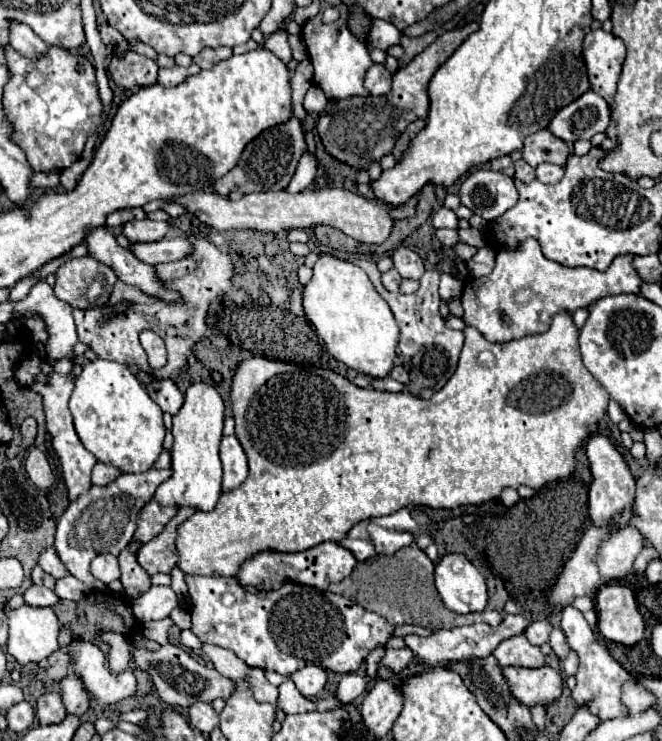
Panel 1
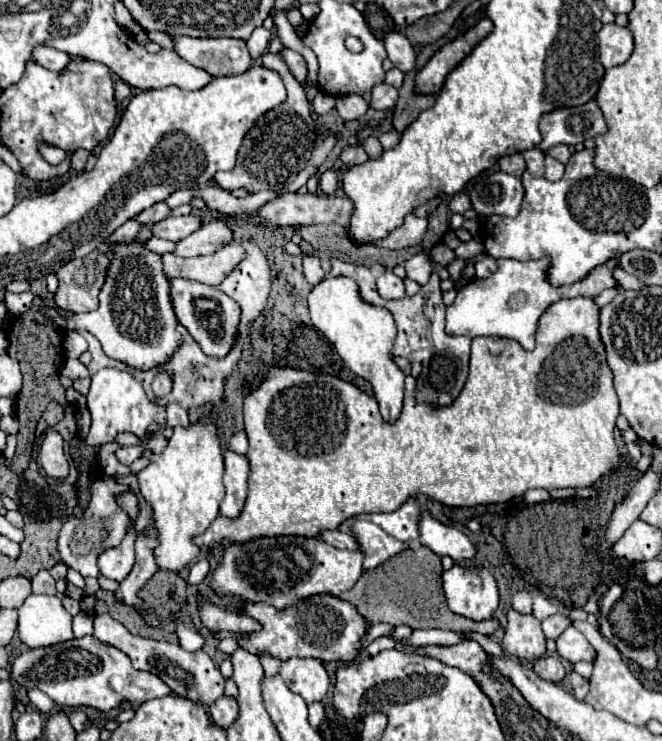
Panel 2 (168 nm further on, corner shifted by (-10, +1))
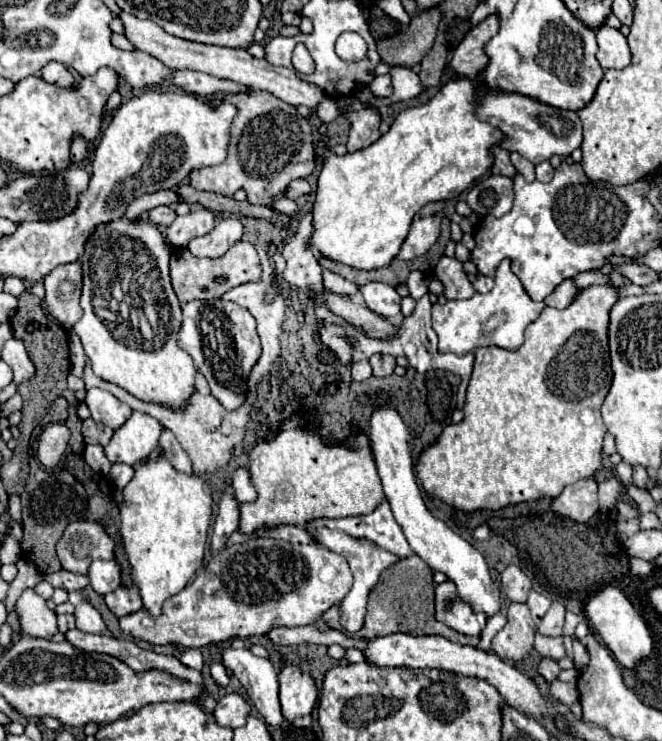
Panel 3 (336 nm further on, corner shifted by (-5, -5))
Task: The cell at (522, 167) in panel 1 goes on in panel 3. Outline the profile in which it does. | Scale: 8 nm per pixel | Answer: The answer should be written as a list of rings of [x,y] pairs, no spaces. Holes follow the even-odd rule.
[[[511,152],[511,164],[515,166],[515,170],[517,170],[527,182],[533,182],[533,180],[535,180],[535,166],[533,166],[527,158],[523,158],[523,156],[517,154],[517,152]]]

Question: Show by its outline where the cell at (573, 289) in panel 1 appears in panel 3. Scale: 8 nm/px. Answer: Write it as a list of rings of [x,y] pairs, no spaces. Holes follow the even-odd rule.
[[[501,262],[495,272],[495,286],[487,294],[475,294],[469,300],[449,300],[447,304],[433,304],[433,330],[439,338],[441,352],[453,352],[457,356],[465,356],[481,346],[499,346],[507,350],[517,350],[523,344],[525,328],[539,318],[539,312],[545,306],[565,308],[577,296],[577,288],[573,280],[561,282],[543,302],[533,302],[519,278],[511,272],[509,262]]]

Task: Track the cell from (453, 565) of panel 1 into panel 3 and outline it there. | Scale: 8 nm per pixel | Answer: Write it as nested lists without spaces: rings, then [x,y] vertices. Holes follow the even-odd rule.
[[[451,580],[435,586],[435,618],[451,630],[467,636],[481,636],[485,628],[485,614],[475,614],[467,602],[457,596]]]

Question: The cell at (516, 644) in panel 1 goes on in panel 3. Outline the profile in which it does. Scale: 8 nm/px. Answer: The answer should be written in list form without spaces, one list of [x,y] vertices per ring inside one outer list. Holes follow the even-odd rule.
[[[511,602],[507,610],[507,624],[491,640],[491,652],[495,652],[501,660],[525,660],[533,648],[533,636],[535,624],[527,604]]]

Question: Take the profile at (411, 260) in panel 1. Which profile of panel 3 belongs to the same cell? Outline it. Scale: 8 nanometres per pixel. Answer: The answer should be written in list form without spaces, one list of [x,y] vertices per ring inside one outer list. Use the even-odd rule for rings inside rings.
[[[411,272],[409,280],[407,280],[407,288],[411,292],[411,298],[419,300],[421,296],[425,296],[429,292],[427,284],[429,284],[429,280],[427,280],[427,276],[423,272]]]

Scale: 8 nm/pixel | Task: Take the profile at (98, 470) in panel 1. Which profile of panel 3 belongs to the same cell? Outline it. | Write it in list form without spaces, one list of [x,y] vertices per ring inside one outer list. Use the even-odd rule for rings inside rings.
[[[133,412],[131,418],[115,430],[111,442],[105,446],[105,456],[111,462],[123,462],[133,466],[157,448],[161,430],[163,426],[155,418]]]

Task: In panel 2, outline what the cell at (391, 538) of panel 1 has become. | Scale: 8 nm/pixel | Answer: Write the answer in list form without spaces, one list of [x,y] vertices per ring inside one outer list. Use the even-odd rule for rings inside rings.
[[[366,520],[354,524],[354,536],[358,538],[360,550],[364,554],[364,570],[376,568],[390,556],[408,548],[406,542],[396,540],[394,536],[390,536],[388,532]]]

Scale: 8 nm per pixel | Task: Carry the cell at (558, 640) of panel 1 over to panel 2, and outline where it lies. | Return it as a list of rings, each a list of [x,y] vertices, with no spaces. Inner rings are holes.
[[[568,626],[562,636],[556,640],[558,646],[558,654],[566,660],[570,660],[572,664],[578,660],[586,660],[586,662],[594,662],[596,658],[596,650],[592,646],[586,648],[586,638],[584,634],[580,634],[574,626]]]

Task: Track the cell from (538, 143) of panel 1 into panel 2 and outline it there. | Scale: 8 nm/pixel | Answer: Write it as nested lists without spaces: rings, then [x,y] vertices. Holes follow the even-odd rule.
[[[556,144],[556,146],[548,148],[544,154],[546,154],[546,156],[552,156],[552,158],[556,158],[556,160],[560,160],[562,164],[566,164],[566,162],[570,160],[570,156],[572,156],[572,150],[570,150],[570,146],[566,146],[566,144]]]

